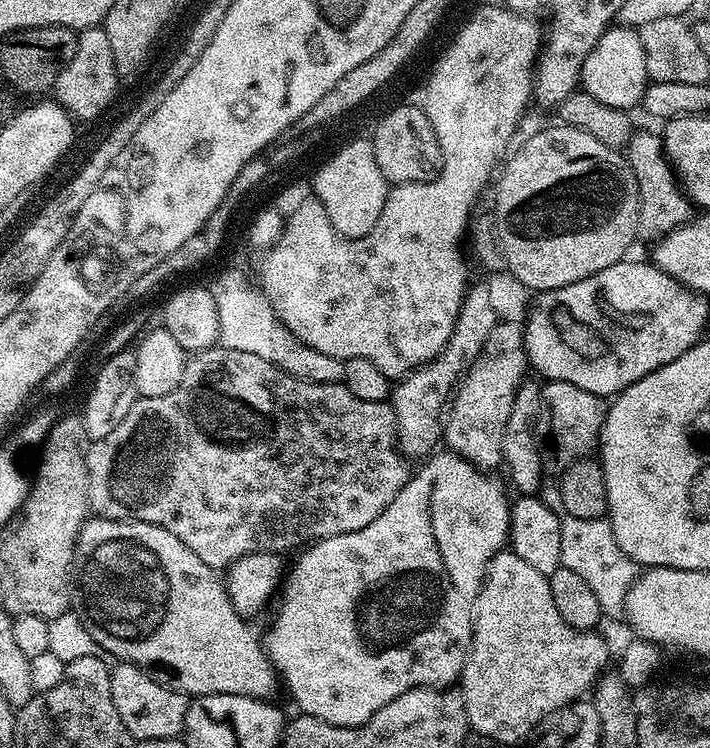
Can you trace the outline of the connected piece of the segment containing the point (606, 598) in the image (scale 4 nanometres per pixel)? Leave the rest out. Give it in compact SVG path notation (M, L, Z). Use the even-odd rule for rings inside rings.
M565 513L560 520L561 567L573 570L593 590L598 597L601 613L605 617L621 617L625 598L640 573L639 567L618 546L614 538L612 524L606 518L582 519Z

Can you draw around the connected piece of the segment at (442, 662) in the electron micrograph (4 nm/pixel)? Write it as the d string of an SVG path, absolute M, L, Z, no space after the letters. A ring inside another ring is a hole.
M451 450L443 451L429 455L421 463L425 464L417 472L415 469L409 475L406 486L402 486L398 498L394 498L394 502L390 502L390 506L386 506L386 510L382 510L382 514L378 514L378 518L370 522L370 526L362 526L362 530L338 534L307 545L299 553L301 556L287 569L278 592L280 605L276 608L276 617L269 622L268 629L262 632L262 643L264 652L276 668L277 677L282 681L283 691L285 688L292 695L293 702L300 707L297 709L303 715L313 716L334 726L357 728L359 724L365 724L370 718L374 718L374 714L378 714L382 706L390 706L390 702L394 702L398 694L406 694L406 690L447 688L459 681L460 671L464 669L468 657L468 647L472 644L474 602L480 593L484 571L488 568L490 558L505 551L508 544L512 506L510 496L504 493L503 479L500 481L496 474L475 468L469 460L464 460Z

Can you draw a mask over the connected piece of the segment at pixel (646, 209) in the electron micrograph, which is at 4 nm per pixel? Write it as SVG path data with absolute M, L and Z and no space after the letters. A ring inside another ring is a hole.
M633 131L626 149L626 159L638 186L638 226L637 237L642 241L655 242L670 234L675 228L681 228L694 216L694 205L680 186L672 171L672 163L664 152L664 142L652 132Z

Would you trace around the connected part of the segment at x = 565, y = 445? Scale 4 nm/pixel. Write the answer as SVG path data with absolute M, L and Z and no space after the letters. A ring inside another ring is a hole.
M547 381L540 389L540 408L536 411L534 428L537 433L548 435L549 448L545 447L540 453L544 463L545 473L559 474L568 469L571 464L591 457L597 451L600 442L600 431L608 413L609 401L598 394L590 394L590 390L582 390L570 382Z

